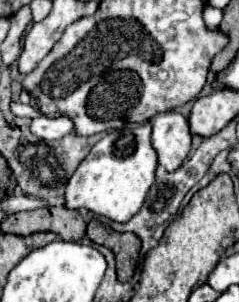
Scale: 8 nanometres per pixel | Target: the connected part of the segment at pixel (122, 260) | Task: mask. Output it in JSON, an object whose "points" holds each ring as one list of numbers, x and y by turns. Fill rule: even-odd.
{"points":[[92,219,88,223,88,233,86,233,94,243,100,243,108,249,114,251,116,255,116,271,120,281,128,281,134,275,136,263,138,263,138,253,140,253,140,237,136,233,118,233,110,229,108,225,100,223,98,219]]}

